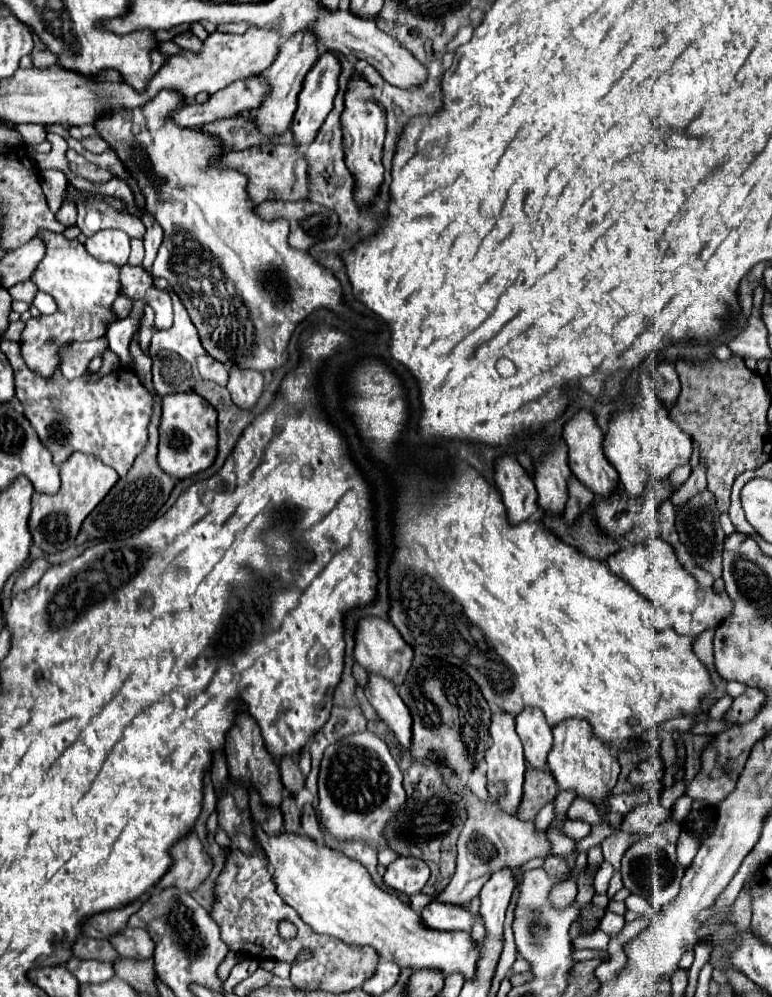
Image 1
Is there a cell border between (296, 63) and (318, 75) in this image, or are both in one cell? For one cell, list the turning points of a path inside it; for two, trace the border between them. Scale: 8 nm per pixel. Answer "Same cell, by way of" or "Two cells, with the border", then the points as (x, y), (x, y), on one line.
Two cells, with the border (291, 128), (297, 109), (298, 95), (302, 90), (304, 79), (308, 71), (316, 64), (321, 50)

